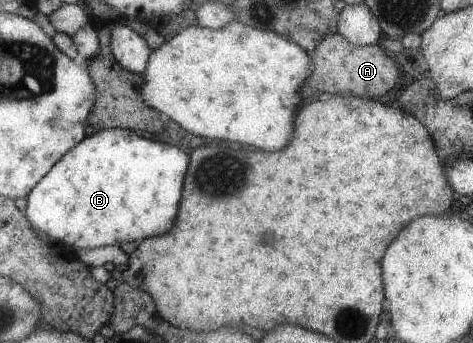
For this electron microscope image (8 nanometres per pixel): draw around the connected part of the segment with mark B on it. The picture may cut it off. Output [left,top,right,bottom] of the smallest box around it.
[26,129,188,251]

